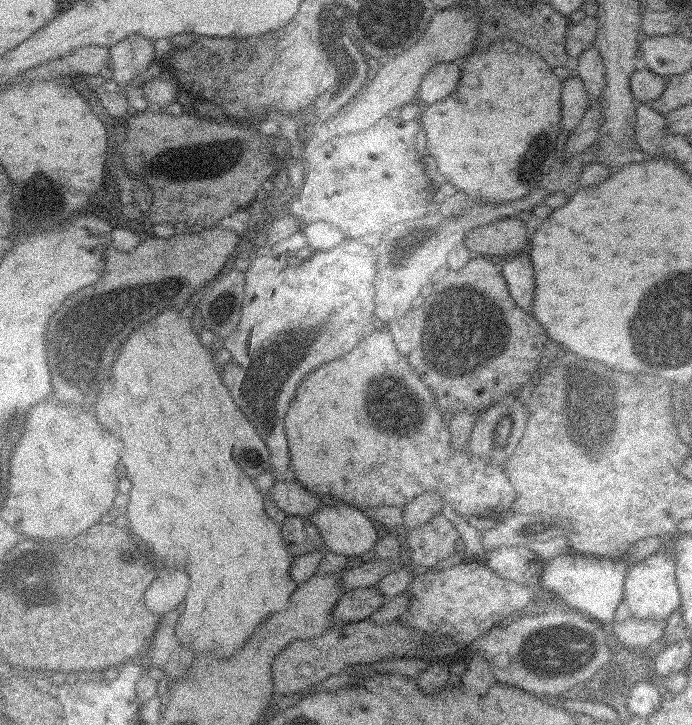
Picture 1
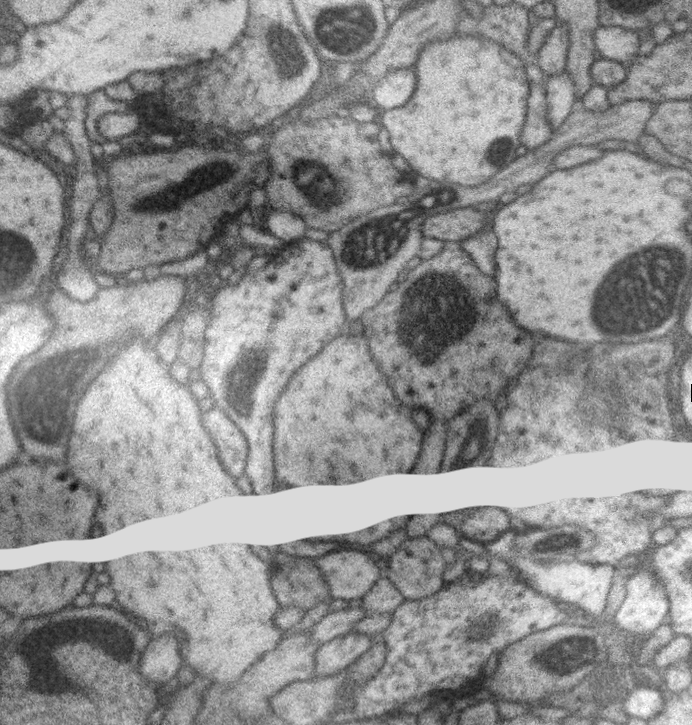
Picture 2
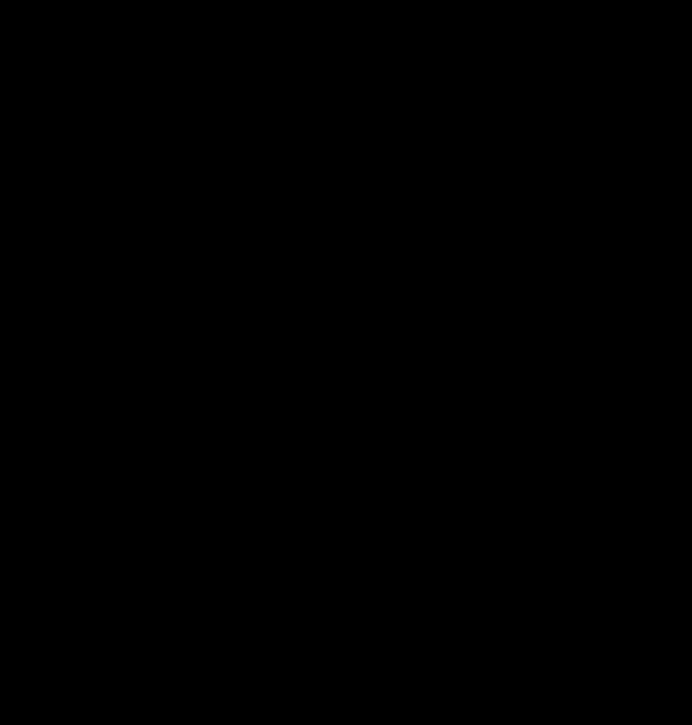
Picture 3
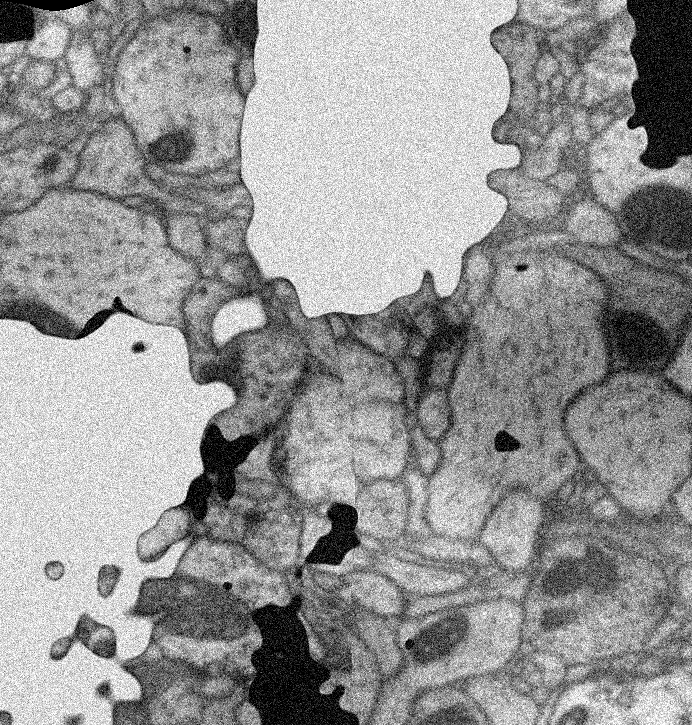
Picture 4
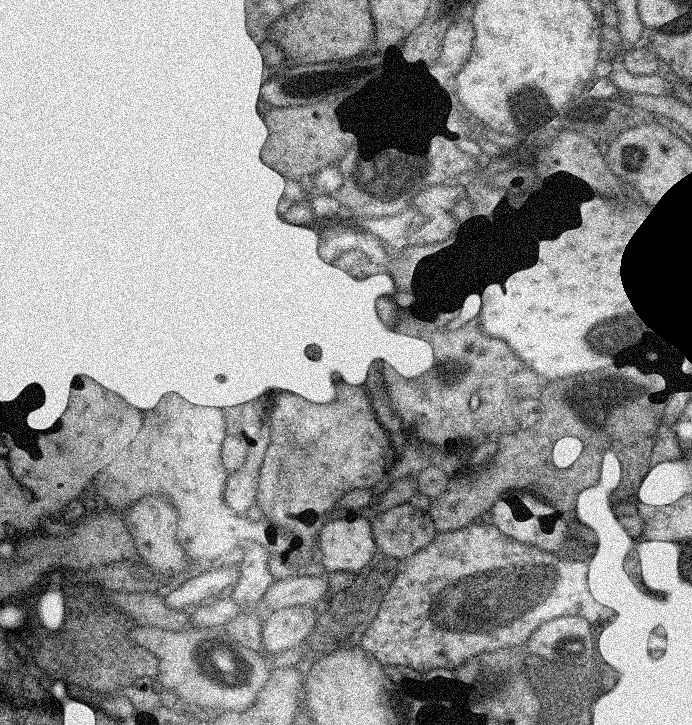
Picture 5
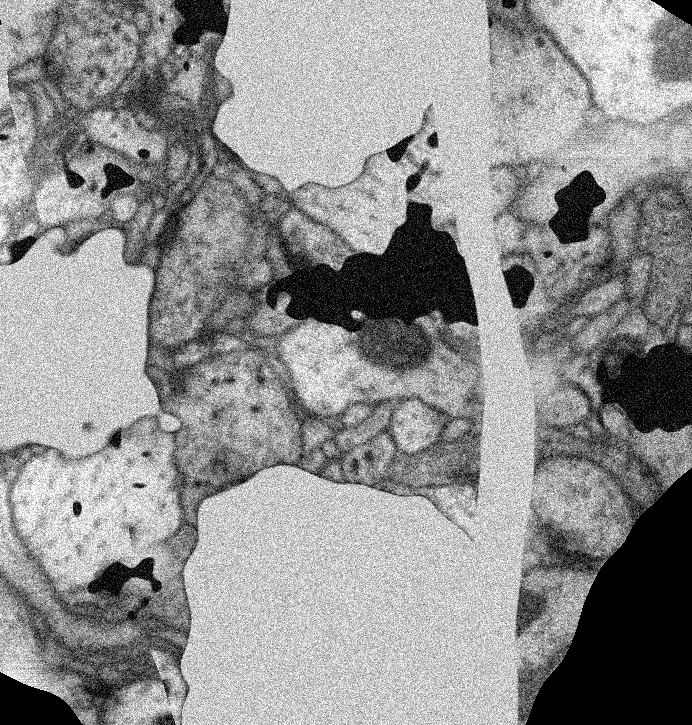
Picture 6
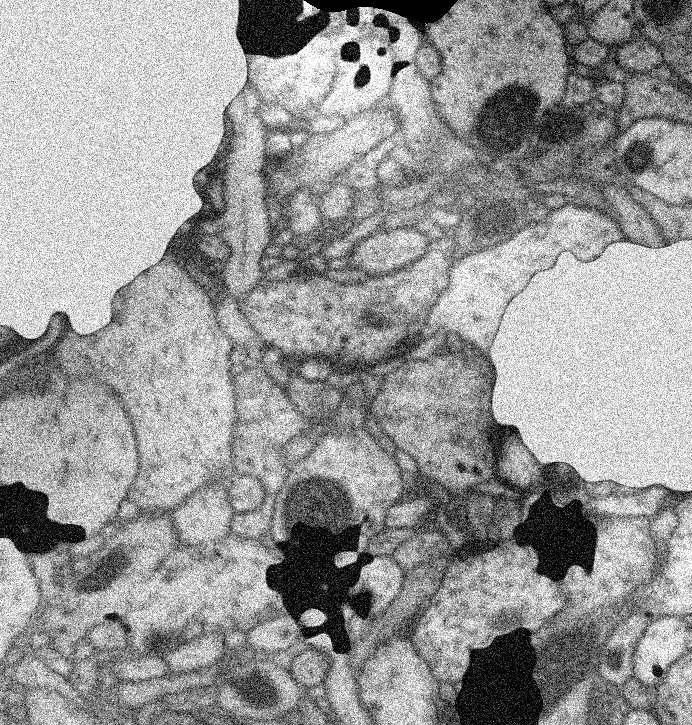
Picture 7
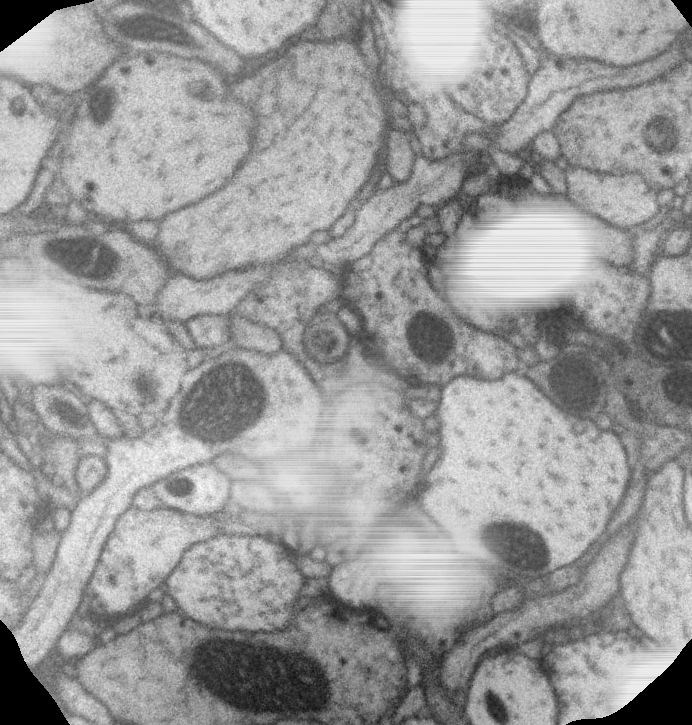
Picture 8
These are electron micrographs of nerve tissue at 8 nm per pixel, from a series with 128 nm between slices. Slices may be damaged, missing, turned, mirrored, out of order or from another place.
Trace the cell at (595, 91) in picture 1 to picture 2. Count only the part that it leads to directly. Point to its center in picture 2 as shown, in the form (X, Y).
(552, 58)

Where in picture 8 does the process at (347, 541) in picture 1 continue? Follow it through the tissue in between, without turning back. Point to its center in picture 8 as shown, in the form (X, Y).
(201, 490)

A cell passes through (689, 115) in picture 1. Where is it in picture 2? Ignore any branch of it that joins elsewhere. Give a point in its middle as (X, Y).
(370, 253)

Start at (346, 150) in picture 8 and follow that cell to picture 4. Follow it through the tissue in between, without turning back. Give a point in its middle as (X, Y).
(538, 340)

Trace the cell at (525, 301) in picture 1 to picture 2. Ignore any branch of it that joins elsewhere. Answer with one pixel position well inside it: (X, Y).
(481, 246)

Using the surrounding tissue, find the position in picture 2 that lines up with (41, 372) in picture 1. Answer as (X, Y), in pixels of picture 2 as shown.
(14, 439)

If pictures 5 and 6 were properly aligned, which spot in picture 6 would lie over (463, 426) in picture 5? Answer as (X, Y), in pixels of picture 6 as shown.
(252, 466)

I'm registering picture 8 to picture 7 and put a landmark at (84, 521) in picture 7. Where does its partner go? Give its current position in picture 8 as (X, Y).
(99, 205)

